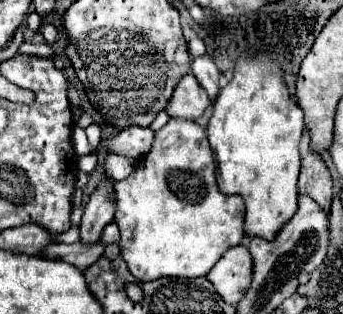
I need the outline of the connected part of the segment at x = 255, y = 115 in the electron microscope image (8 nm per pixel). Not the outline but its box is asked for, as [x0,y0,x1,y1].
[208,55,304,241]

